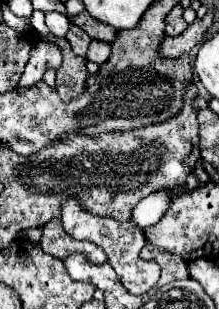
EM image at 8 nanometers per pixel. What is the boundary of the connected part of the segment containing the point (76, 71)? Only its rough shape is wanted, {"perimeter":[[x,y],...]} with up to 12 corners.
{"perimeter":[[44,36],[58,42],[64,62],[58,68],[56,90],[64,102],[78,98],[90,72],[88,58],[76,56],[66,38]]}

